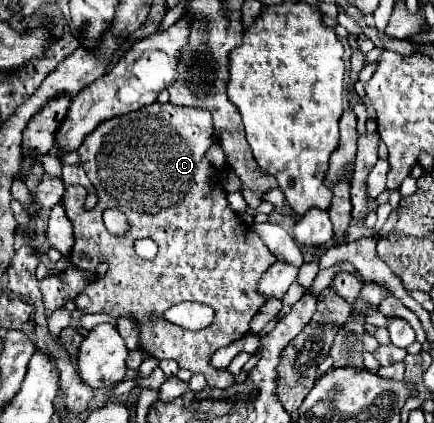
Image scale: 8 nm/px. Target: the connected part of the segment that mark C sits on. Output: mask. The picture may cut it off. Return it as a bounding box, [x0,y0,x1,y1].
[63,101,277,389]

